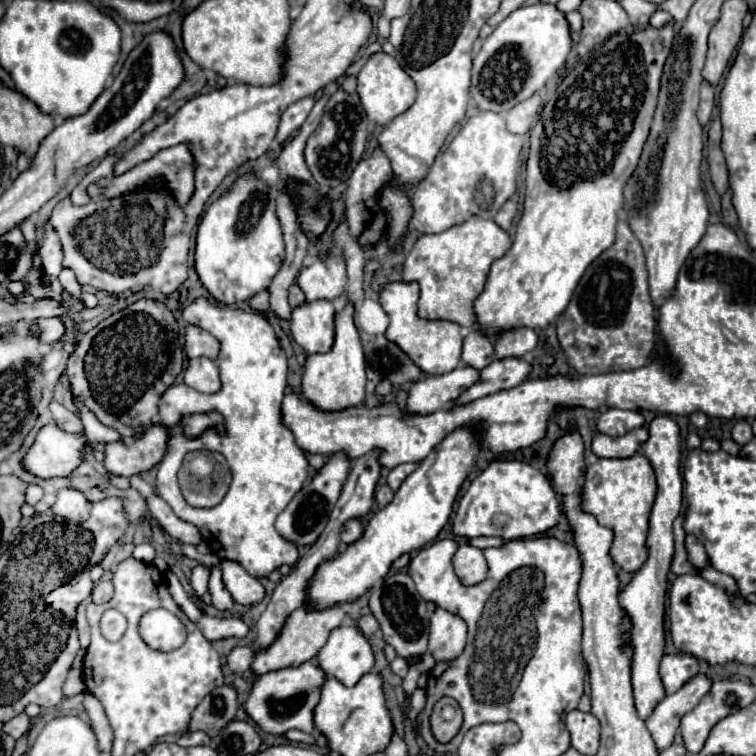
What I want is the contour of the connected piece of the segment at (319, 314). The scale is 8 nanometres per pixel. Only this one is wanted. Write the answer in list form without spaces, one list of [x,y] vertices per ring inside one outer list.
[[[330,300],[304,302],[292,310],[290,332],[306,354],[328,352],[334,340],[334,312]]]

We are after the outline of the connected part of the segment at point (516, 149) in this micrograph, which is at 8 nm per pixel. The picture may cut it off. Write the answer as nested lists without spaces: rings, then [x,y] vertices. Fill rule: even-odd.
[[[480,112],[478,116],[468,118],[446,152],[436,158],[428,178],[412,194],[414,216],[410,220],[410,228],[416,228],[422,234],[436,234],[462,224],[470,216],[494,218],[516,190],[522,146],[522,136],[510,134],[500,114]]]

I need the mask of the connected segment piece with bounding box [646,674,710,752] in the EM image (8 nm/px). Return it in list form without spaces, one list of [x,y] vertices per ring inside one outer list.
[[[698,674],[690,682],[686,682],[678,692],[668,694],[662,702],[658,702],[658,706],[646,720],[646,726],[652,734],[658,752],[674,742],[680,718],[692,708],[696,708],[696,704],[708,690],[710,690],[710,680]]]

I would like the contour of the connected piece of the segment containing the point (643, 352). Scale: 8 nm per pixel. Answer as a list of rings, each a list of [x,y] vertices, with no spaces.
[[[622,220],[618,222],[618,236],[612,248],[608,248],[602,256],[598,256],[584,272],[568,308],[556,322],[556,332],[568,366],[572,366],[578,374],[634,370],[650,362],[648,358],[652,356],[656,344],[656,314],[648,292],[648,272],[644,268],[644,252],[636,236],[632,236],[632,230],[628,228],[626,222]]]

